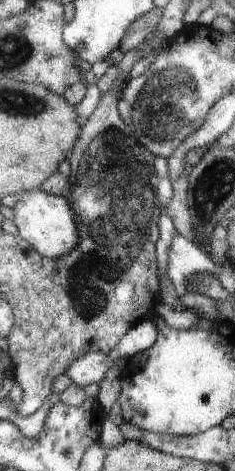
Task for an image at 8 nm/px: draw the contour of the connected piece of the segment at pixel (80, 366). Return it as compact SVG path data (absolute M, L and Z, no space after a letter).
M94 351L80 357L74 366L69 368L67 376L78 386L86 386L92 382L97 384L102 380L110 365L111 360L106 353Z

